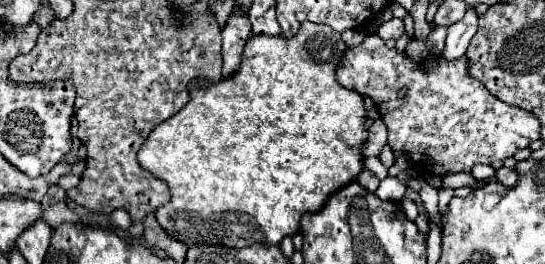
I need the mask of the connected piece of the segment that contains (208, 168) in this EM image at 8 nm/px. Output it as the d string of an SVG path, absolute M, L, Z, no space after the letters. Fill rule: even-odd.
M303 22L299 32L293 38L283 36L251 36L245 44L241 66L237 72L233 72L229 78L221 78L219 82L213 82L209 86L199 84L197 80L189 84L189 104L181 108L177 114L155 126L155 130L149 134L145 144L139 150L139 162L157 178L165 180L171 192L171 200L155 210L155 218L161 224L161 228L177 242L185 246L197 246L197 244L221 244L231 248L245 248L251 244L279 244L283 236L293 236L299 230L299 220L305 212L319 210L327 196L347 182L357 178L357 172L361 172L361 152L359 146L365 142L367 130L365 130L365 110L363 110L363 98L337 84L333 76L333 68L337 66L337 60L341 60L345 52L345 42L341 40L341 34L325 24L315 22Z

